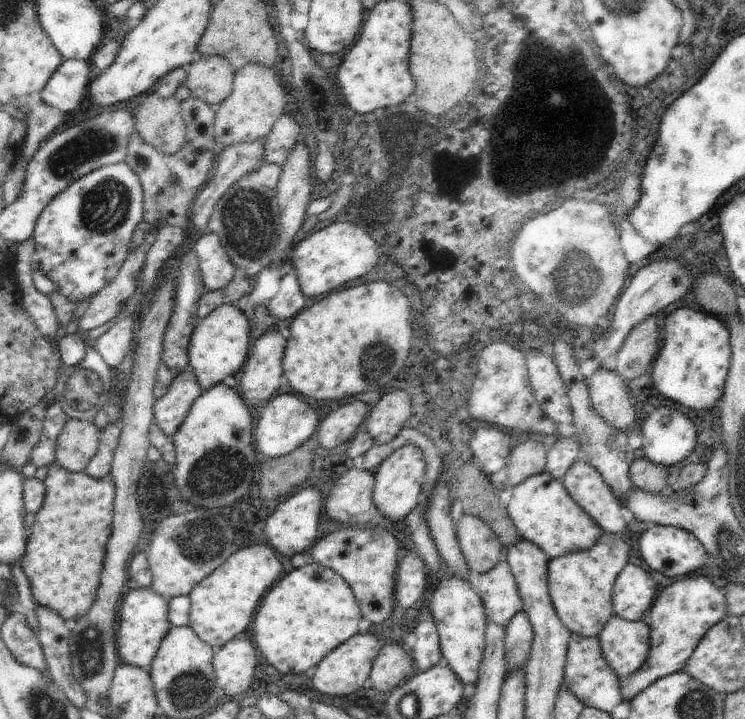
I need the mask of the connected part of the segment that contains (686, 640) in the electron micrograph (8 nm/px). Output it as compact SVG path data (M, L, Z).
M690 576L684 580L676 581L674 584L658 592L650 610L650 650L644 664L638 670L635 670L635 673L629 674L629 678L624 677L620 679L619 689L624 699L623 702L630 702L639 692L648 688L648 686L658 679L682 671L704 634L721 618L726 616L727 602L724 591L714 587L710 580L704 577L695 578L694 576Z

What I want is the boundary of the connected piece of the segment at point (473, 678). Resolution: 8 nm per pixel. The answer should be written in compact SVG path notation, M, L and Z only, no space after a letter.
M456 575L448 581L441 581L432 596L430 607L432 619L439 632L441 653L448 661L448 666L464 686L475 686L484 654L488 618L474 582L465 581Z

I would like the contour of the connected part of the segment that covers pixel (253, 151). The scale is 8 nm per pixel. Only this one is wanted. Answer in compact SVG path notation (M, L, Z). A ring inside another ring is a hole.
M262 137L251 143L240 143L229 147L218 146L216 163L214 164L212 175L203 186L203 189L198 193L190 210L187 212L191 218L191 224L204 233L205 226L210 220L215 204L226 194L228 188L237 180L256 172L264 164L265 160L263 158L265 155L266 141L267 138Z

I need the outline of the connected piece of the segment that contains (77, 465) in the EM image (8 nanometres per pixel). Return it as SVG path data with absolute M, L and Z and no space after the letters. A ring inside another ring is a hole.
M70 419L57 438L54 462L73 473L84 471L99 447L99 433L93 422Z

